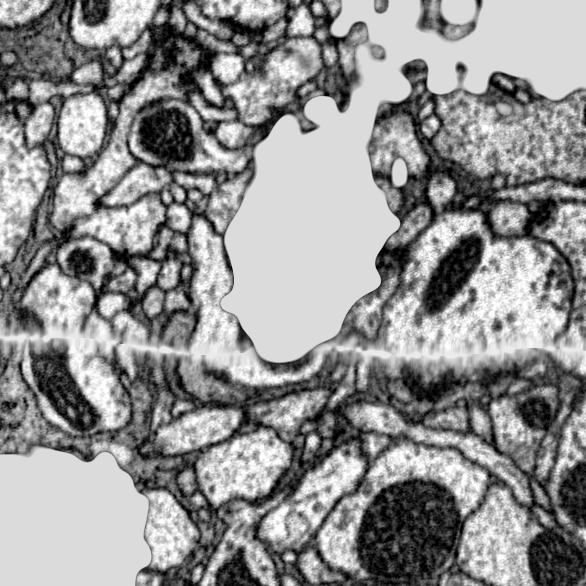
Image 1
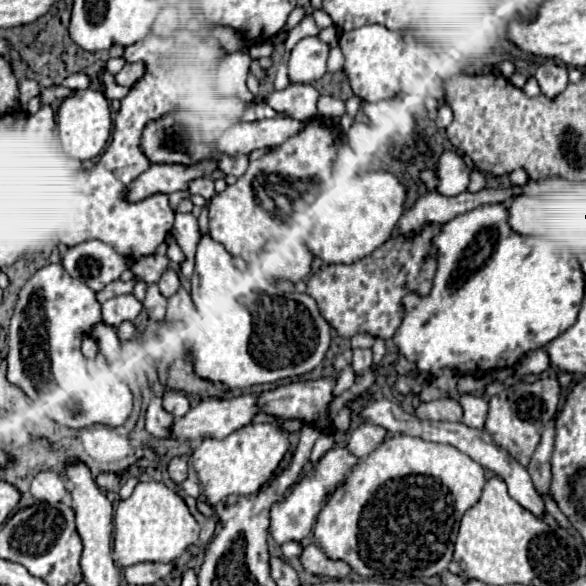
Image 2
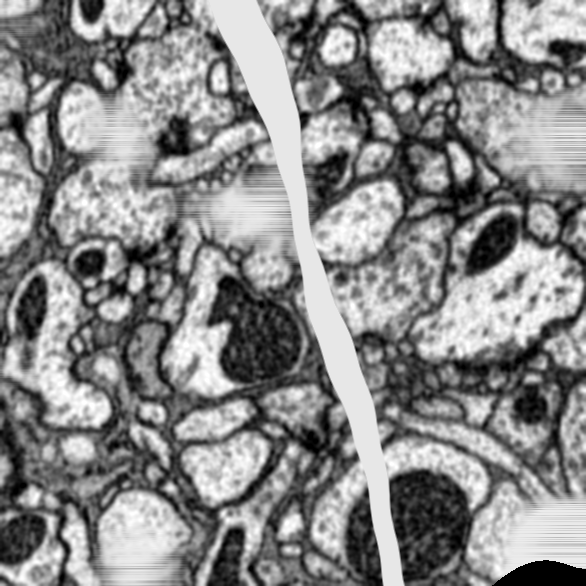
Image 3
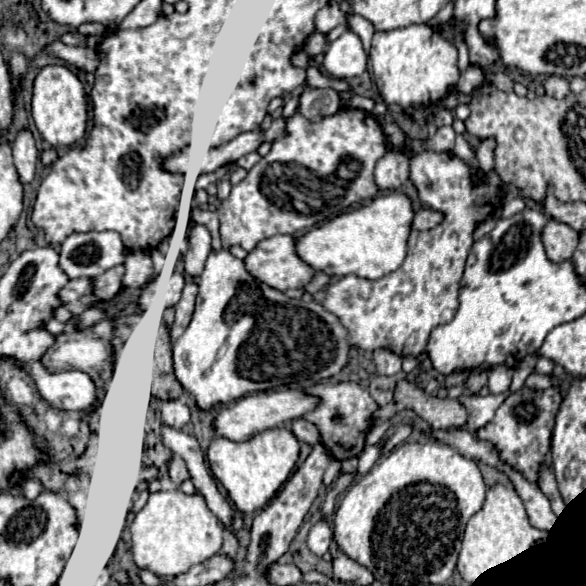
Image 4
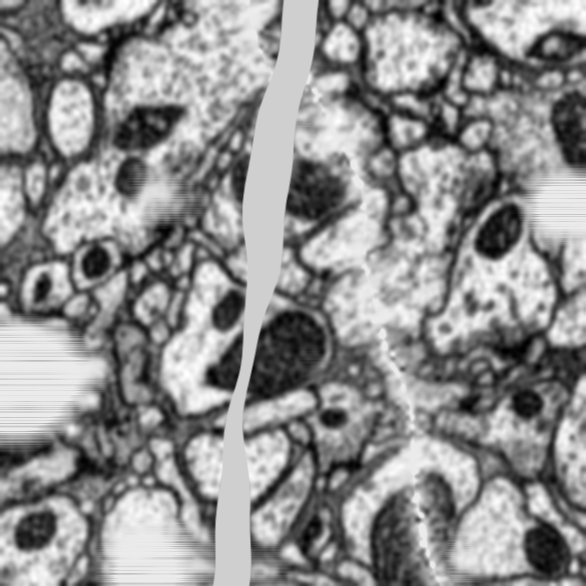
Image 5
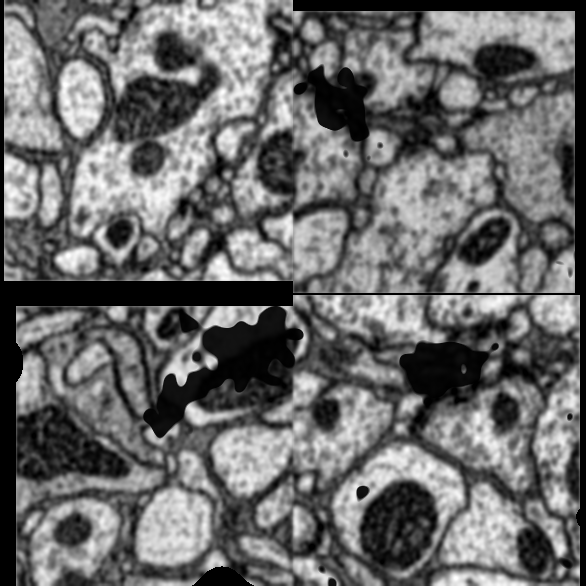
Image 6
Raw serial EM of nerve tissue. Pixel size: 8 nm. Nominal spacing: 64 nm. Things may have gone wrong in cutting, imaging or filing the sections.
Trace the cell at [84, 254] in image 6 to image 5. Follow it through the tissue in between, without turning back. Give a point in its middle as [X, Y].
[45, 288]

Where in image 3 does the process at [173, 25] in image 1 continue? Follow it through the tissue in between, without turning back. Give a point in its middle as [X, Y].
[174, 6]

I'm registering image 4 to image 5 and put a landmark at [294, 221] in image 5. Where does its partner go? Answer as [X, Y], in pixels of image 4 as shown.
[280, 215]

